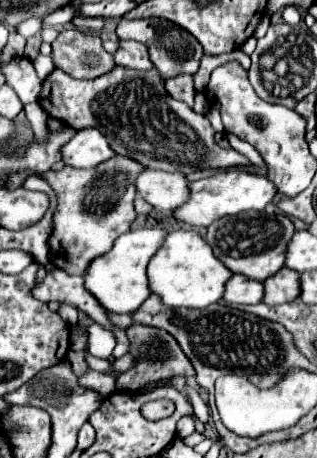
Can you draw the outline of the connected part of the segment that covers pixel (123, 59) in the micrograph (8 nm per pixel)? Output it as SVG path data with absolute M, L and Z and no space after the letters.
M118 39L118 51L114 53L114 61L116 65L122 65L128 69L140 69L140 71L148 71L154 67L148 57L148 49L136 41Z

